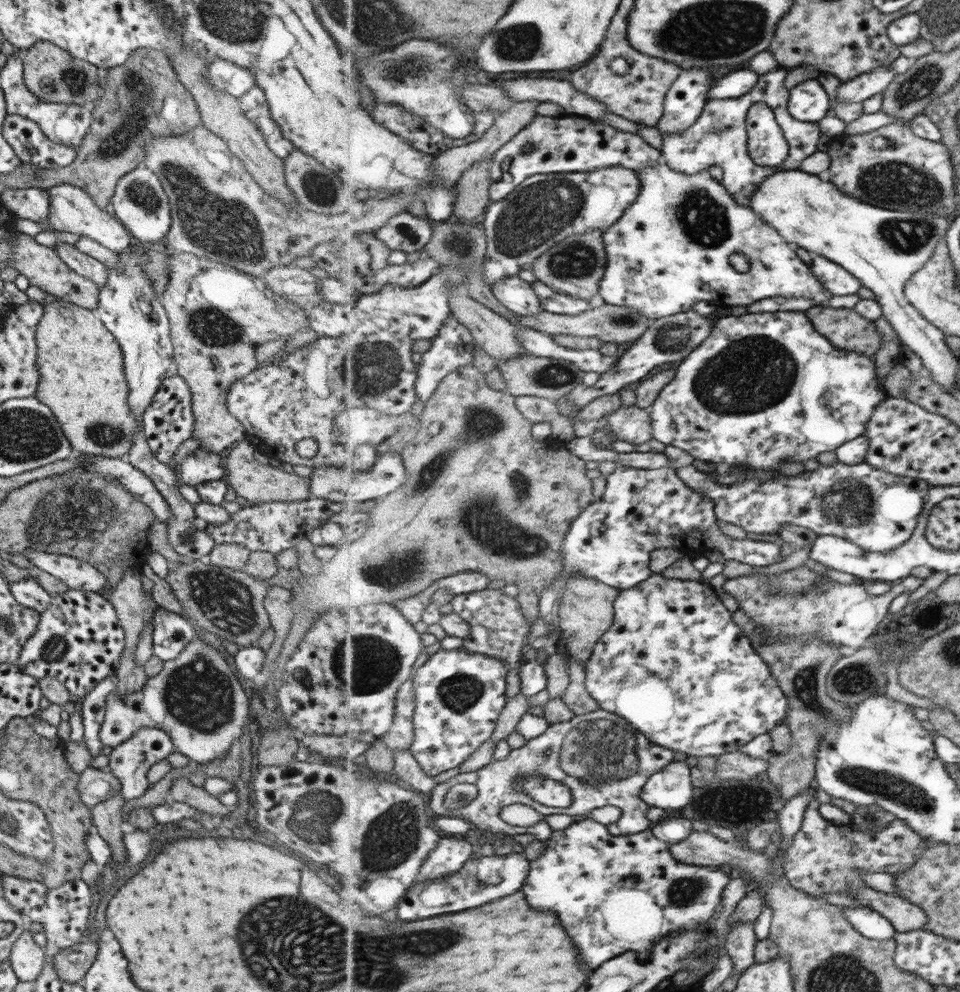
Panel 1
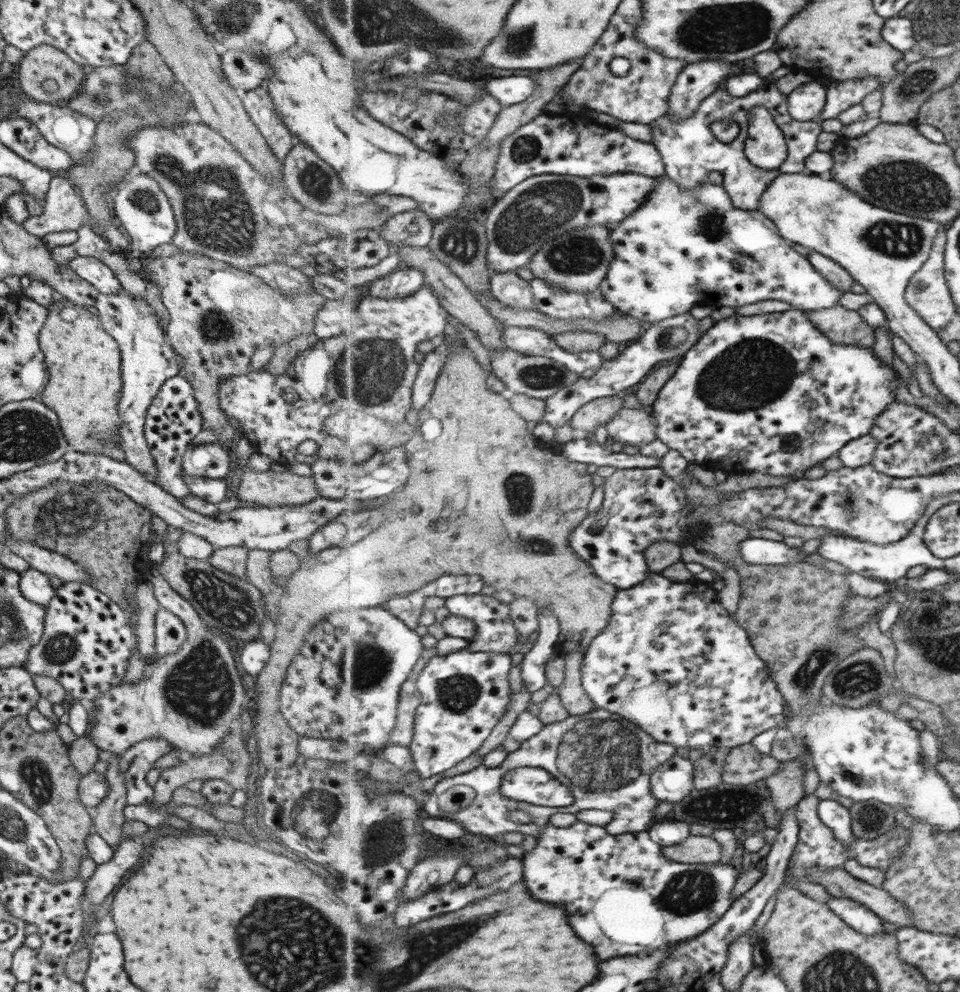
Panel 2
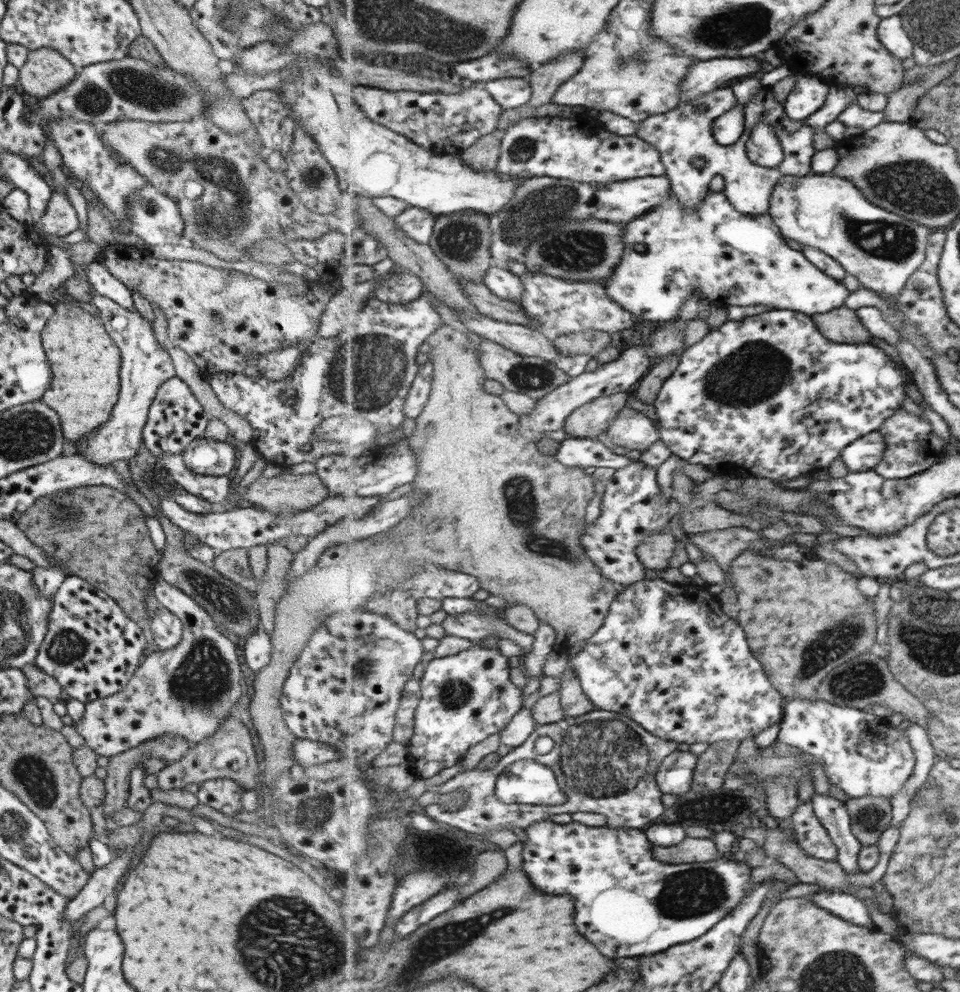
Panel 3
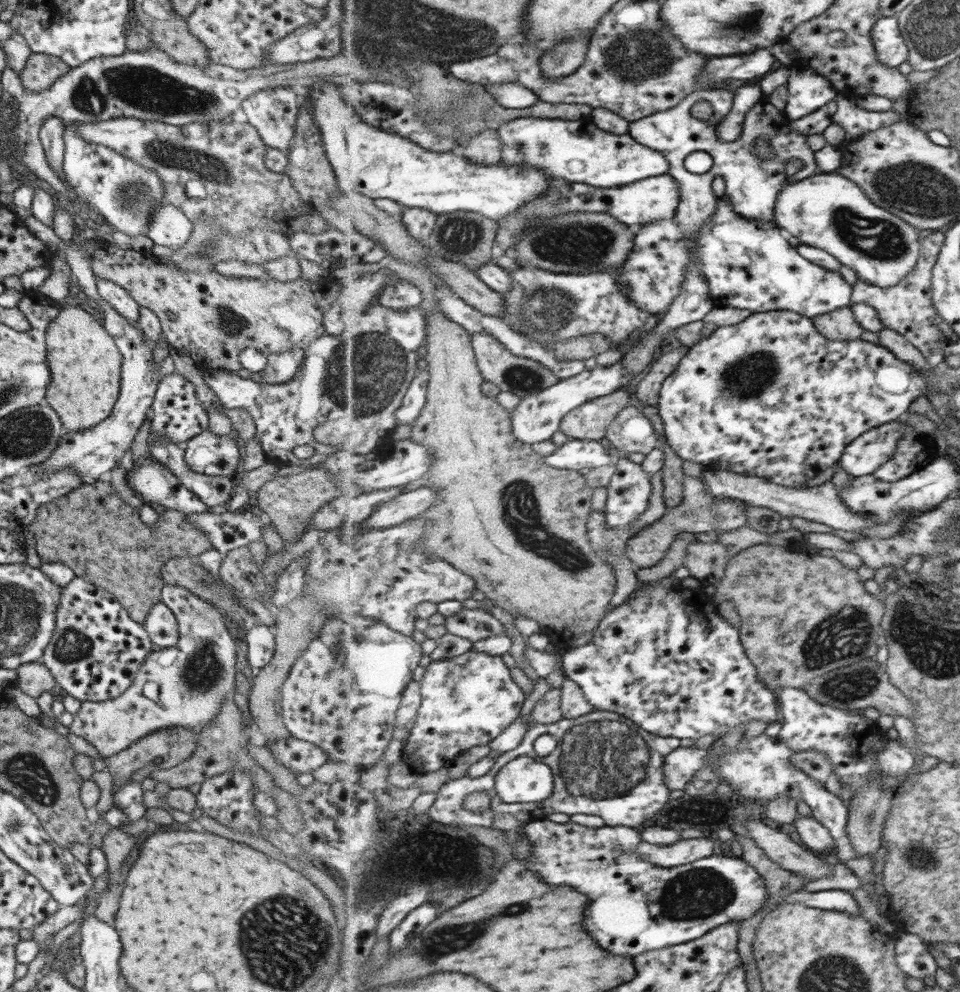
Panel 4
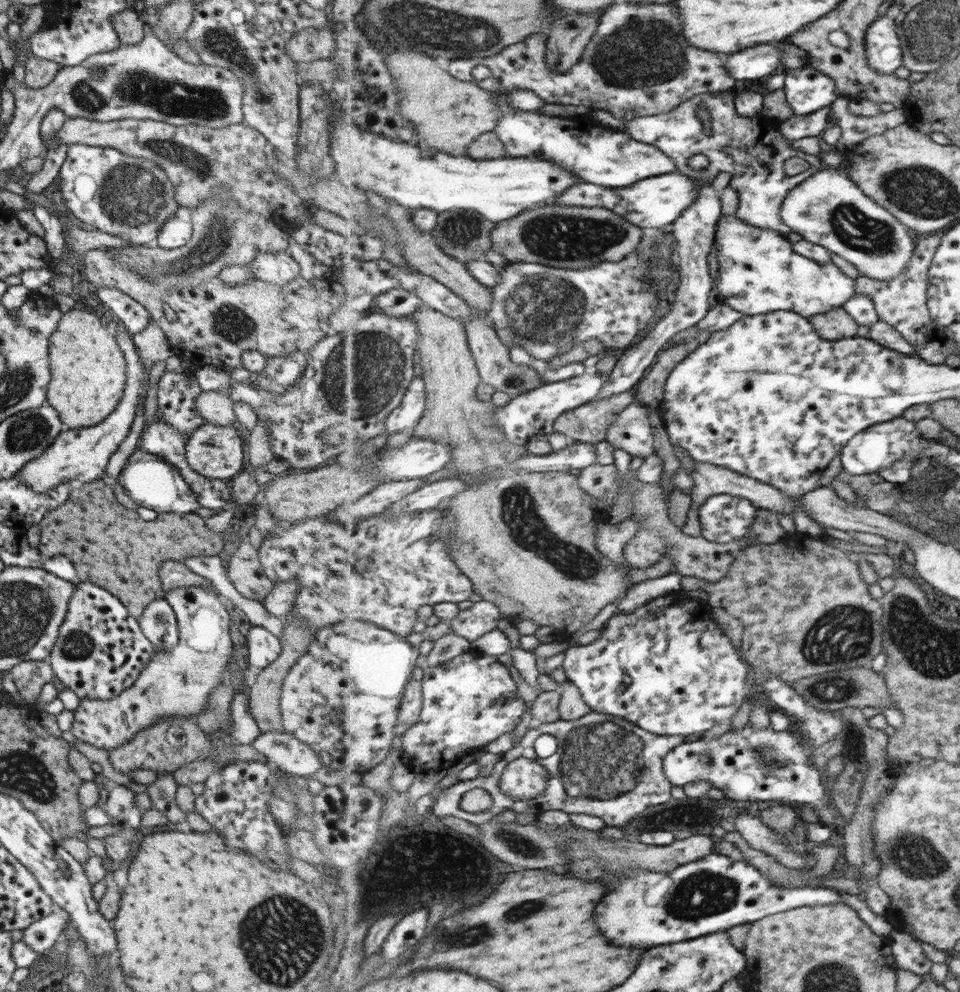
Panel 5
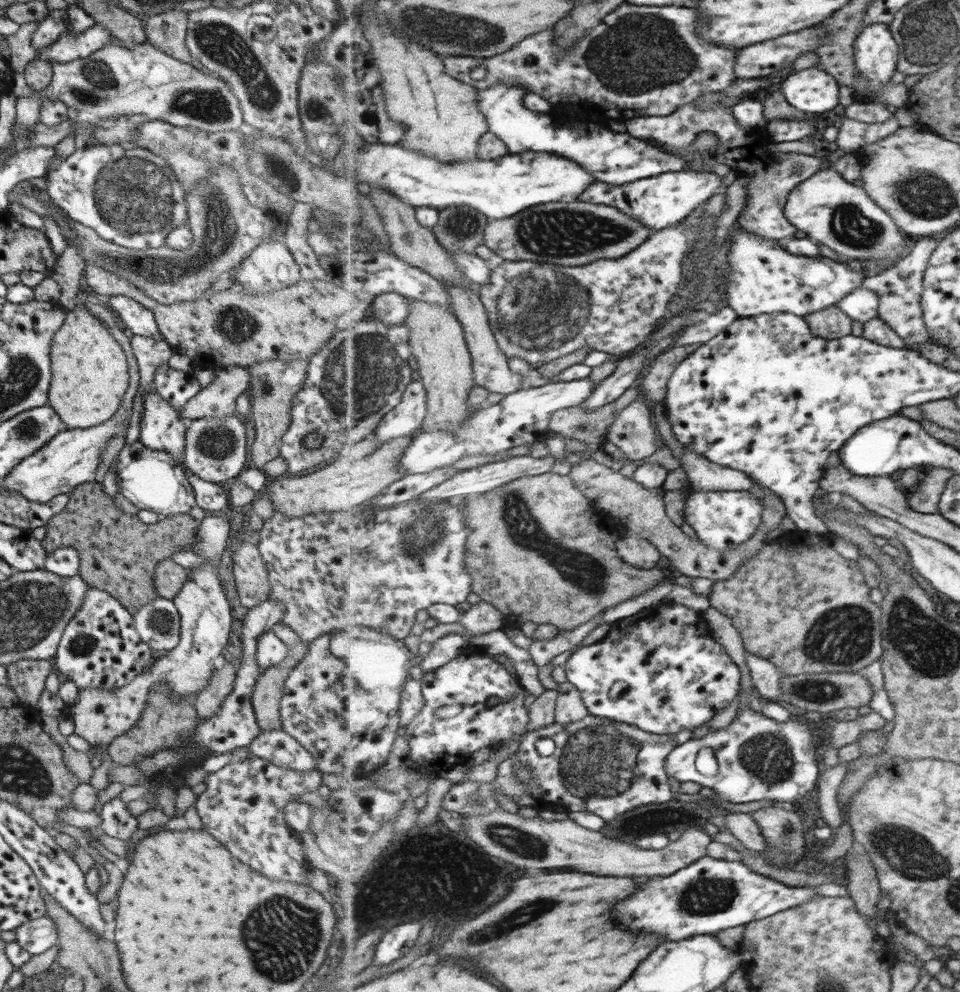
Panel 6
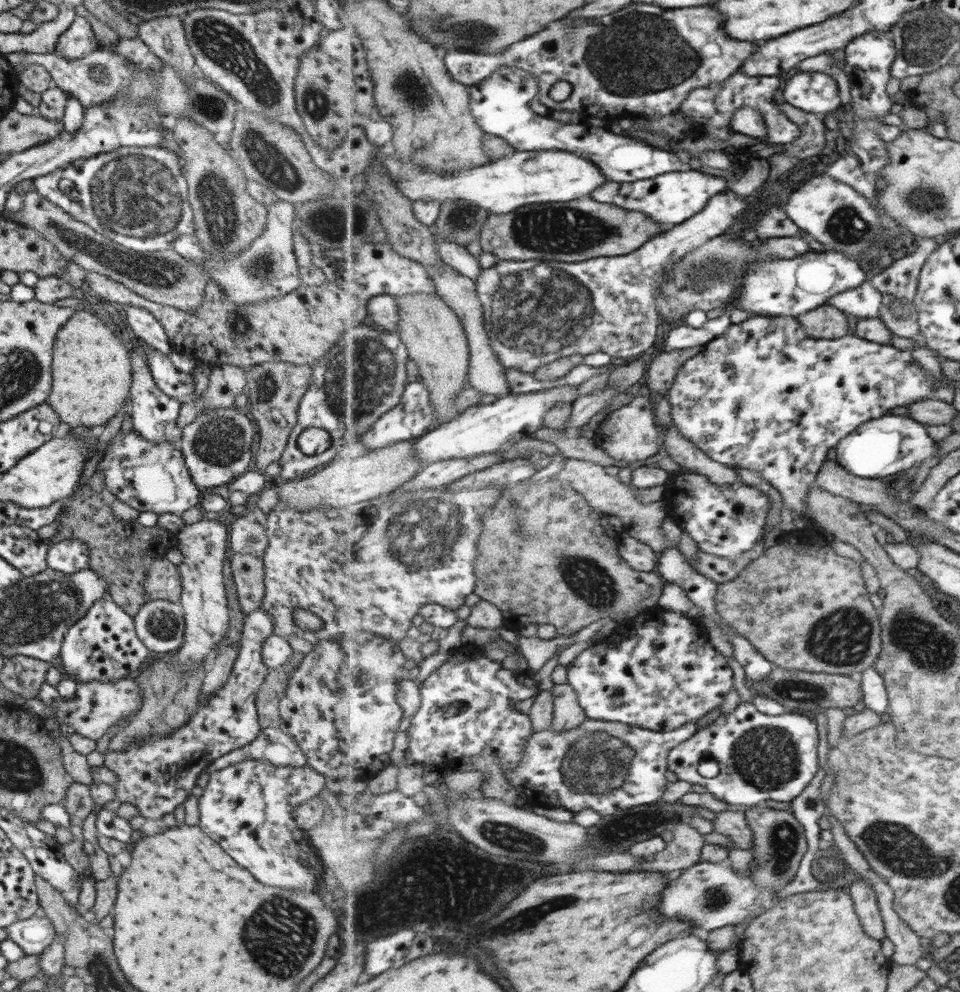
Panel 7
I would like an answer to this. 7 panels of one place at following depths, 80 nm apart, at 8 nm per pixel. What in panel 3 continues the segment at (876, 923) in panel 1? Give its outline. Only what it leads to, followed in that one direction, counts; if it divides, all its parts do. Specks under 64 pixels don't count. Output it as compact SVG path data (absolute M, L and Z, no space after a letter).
M819 890L811 894L811 899L821 908L859 926L873 927L865 902L857 895L843 891Z

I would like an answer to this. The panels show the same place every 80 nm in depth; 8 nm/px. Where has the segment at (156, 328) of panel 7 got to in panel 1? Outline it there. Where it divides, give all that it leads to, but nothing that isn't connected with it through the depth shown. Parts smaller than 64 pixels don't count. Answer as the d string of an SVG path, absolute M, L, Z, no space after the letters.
M57 243L52 248L73 273L93 282L98 288L107 285L107 272L101 262L83 254L75 246Z

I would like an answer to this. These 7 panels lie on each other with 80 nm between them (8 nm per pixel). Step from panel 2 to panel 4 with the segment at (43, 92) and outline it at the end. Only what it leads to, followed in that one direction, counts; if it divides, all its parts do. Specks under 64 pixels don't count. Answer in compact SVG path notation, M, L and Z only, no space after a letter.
M33 52L18 74L20 83L32 94L47 89L56 78L70 69L60 58Z

